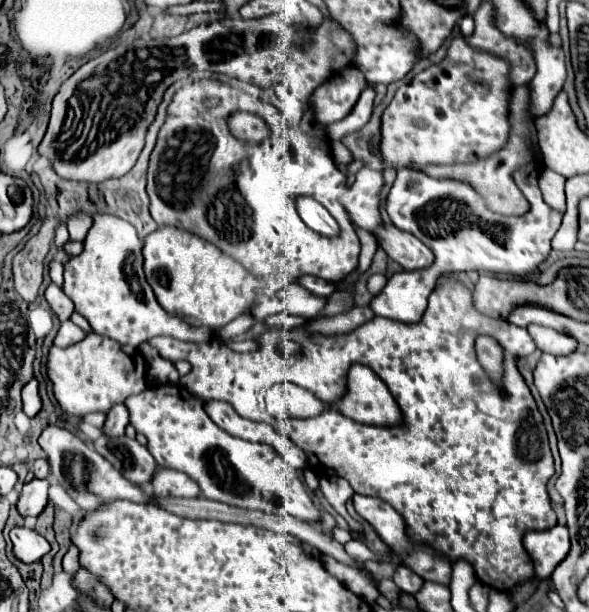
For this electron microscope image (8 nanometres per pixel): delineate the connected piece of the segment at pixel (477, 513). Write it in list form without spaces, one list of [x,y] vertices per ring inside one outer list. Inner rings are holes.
[[[446,273],[442,283],[432,291],[428,309],[418,323],[374,317],[358,329],[334,337],[308,335],[302,329],[272,329],[258,339],[260,349],[254,353],[236,353],[220,341],[184,343],[172,337],[154,337],[150,343],[160,353],[160,357],[170,361],[184,359],[192,365],[192,371],[180,381],[192,395],[200,397],[202,401],[228,401],[242,417],[272,423],[276,431],[290,437],[306,453],[308,467],[318,477],[344,477],[356,493],[378,495],[380,499],[388,501],[404,517],[410,537],[416,543],[428,543],[430,547],[446,553],[450,561],[464,557],[472,563],[476,577],[484,585],[508,593],[516,583],[534,577],[532,561],[522,547],[522,537],[526,531],[544,531],[556,525],[556,513],[552,511],[550,497],[546,493],[546,483],[554,475],[554,459],[548,447],[548,435],[536,401],[516,367],[520,357],[528,357],[536,351],[536,343],[526,329],[478,313],[472,305],[472,291],[458,279],[450,277],[450,273]],[[482,333],[498,339],[498,343],[504,347],[504,393],[500,393],[484,369],[478,367],[474,341]],[[286,339],[300,345],[296,355],[284,355],[280,351],[280,343]],[[352,361],[368,365],[388,385],[404,413],[404,427],[370,427],[344,417],[336,409],[326,409],[318,417],[310,419],[286,421],[274,419],[264,411],[264,389],[284,381],[292,381],[294,385],[314,393],[326,405],[334,405],[346,393],[346,375]]]

